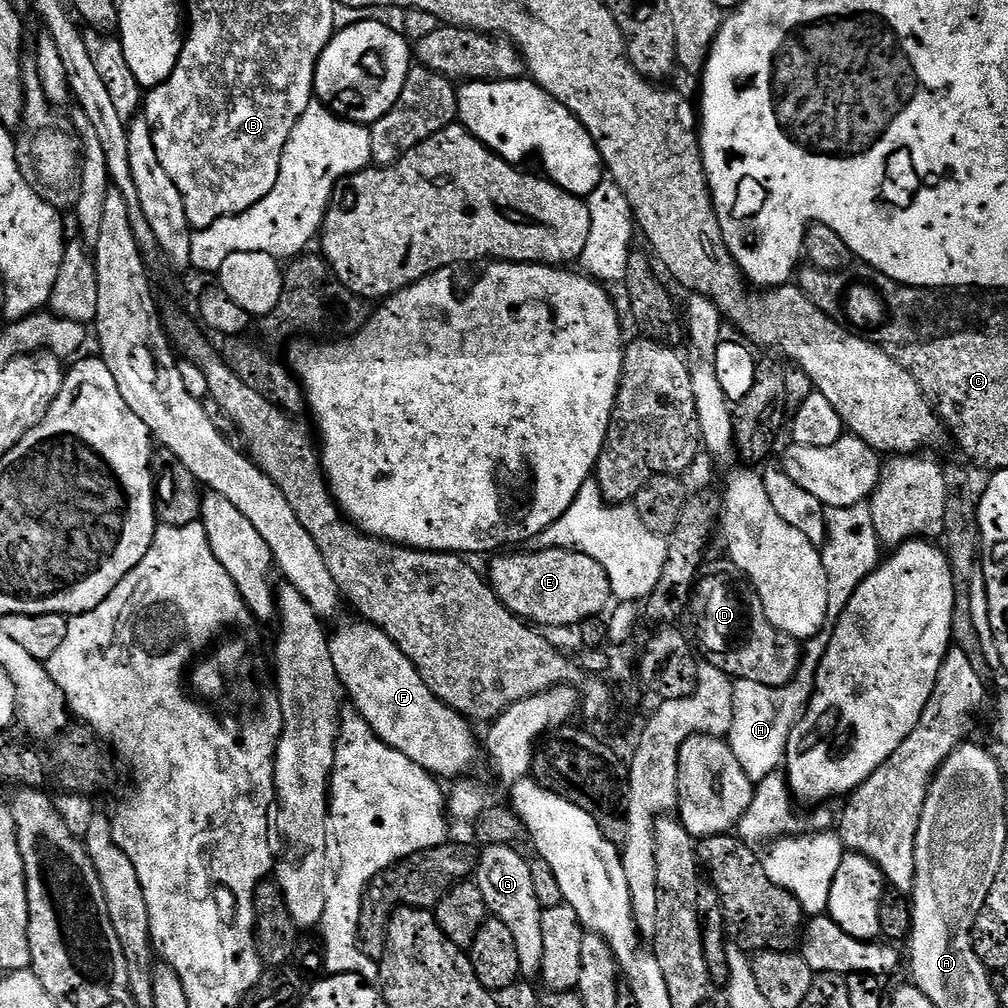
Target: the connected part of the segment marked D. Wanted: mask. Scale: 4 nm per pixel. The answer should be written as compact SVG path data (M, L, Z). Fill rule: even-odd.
M735 570L727 571L716 572L708 577L705 575L697 583L690 601L691 615L696 615L696 636L700 639L699 651L702 656L704 651L703 659L732 677L733 681L758 682L767 688L777 688L790 682L796 669L800 667L801 645L790 642L790 637L785 632L778 631L770 623L764 613L762 602L756 599L756 594L747 579Z

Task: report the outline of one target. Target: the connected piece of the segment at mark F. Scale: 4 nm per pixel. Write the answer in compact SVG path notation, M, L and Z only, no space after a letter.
M356 618L353 624L344 624L335 633L331 633L328 641L330 646L330 658L334 658L334 670L340 680L343 695L350 699L351 707L355 708L360 716L374 730L374 734L382 742L386 742L394 750L398 750L410 762L426 772L432 773L433 777L456 776L463 777L463 772L472 768L476 760L476 740L472 737L473 725L465 720L459 712L446 706L437 696L432 693L422 682L418 670L402 650L375 624L368 623L363 618Z

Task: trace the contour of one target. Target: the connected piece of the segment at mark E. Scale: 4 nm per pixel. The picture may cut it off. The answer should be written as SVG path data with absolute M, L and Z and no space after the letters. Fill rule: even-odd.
M565 548L520 551L524 550L513 551L516 552L513 556L497 555L497 560L486 571L486 579L499 600L521 620L544 630L568 628L571 624L580 626L585 620L599 617L599 612L609 607L608 599L612 596L612 584L608 581L610 572L594 562L594 558Z

